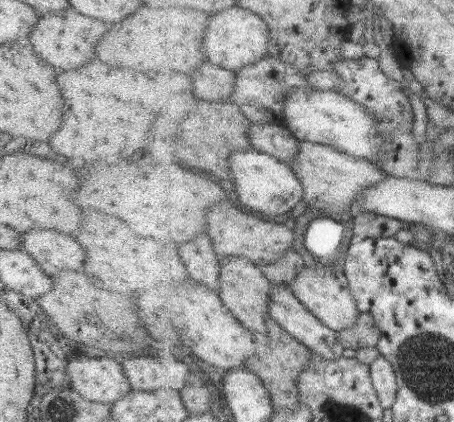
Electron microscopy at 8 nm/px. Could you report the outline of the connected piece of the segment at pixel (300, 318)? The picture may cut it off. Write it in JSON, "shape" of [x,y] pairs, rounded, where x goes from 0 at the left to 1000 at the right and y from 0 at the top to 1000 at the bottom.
{"shape":[[[608,675],[599,718],[595,718],[599,754],[612,761],[630,784],[643,787],[652,801],[672,810],[683,825],[689,825],[694,834],[707,839],[714,848],[727,853],[753,848],[764,820],[751,803],[751,787],[709,763],[709,758],[705,758],[705,754],[700,754],[661,709],[663,706],[643,680],[617,680],[617,675]]]}

